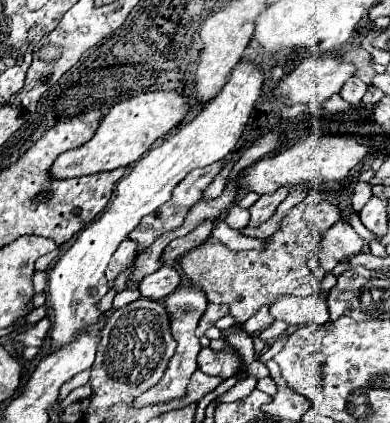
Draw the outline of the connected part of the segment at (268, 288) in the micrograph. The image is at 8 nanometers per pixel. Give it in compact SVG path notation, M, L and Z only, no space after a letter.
M304 204L288 210L282 218L284 222L280 222L280 230L274 232L274 236L266 242L266 248L262 250L234 252L226 248L220 240L210 236L204 244L178 258L178 266L192 284L206 292L212 304L228 304L236 324L244 324L264 304L270 304L280 296L296 294L296 290L312 284L308 260L318 256L318 238L322 238L322 232L314 232L312 228L308 228L308 224L302 220L304 210Z

